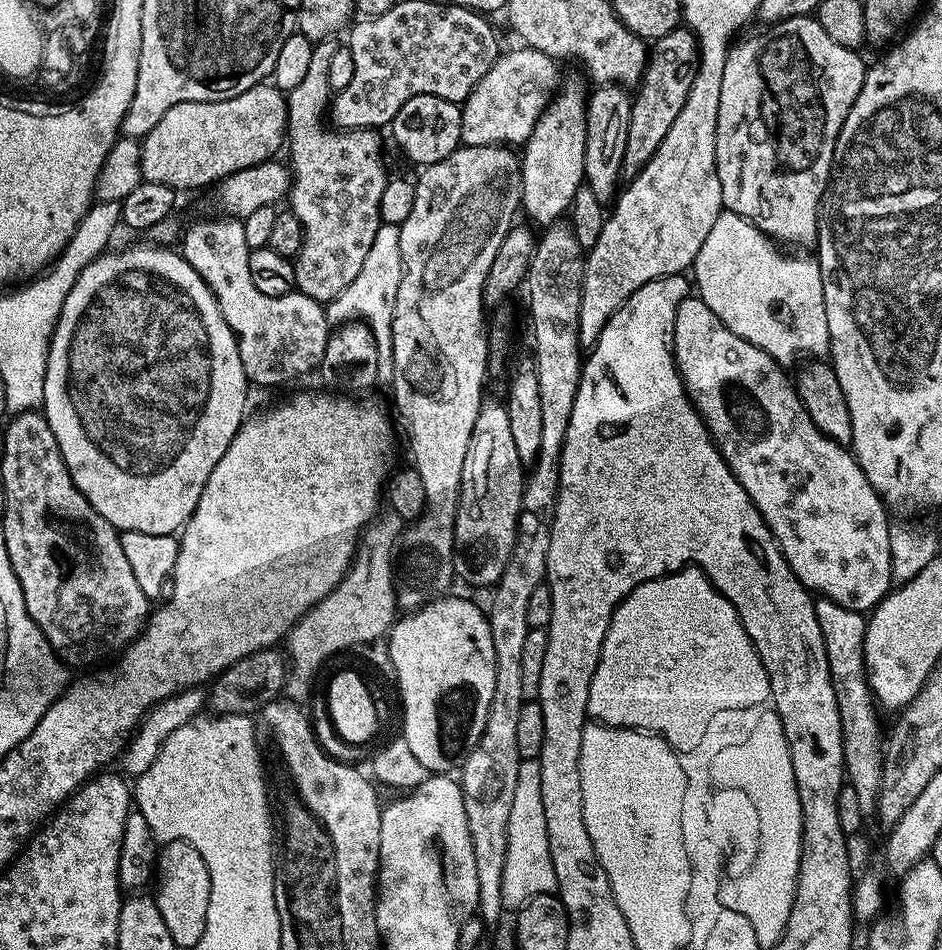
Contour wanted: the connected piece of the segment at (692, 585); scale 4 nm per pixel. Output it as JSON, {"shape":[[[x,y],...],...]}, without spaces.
{"shape":[[[685,566],[678,572],[669,572],[666,576],[659,576],[656,580],[647,580],[645,584],[640,584],[614,610],[612,620],[610,623],[608,623],[608,629],[606,630],[606,638],[602,642],[602,650],[600,651],[600,657],[598,658],[598,666],[594,670],[594,678],[590,682],[590,694],[588,695],[588,714],[589,717],[595,721],[595,723],[607,724],[609,728],[635,728],[637,730],[643,730],[646,732],[654,732],[657,736],[662,737],[662,739],[664,739],[675,751],[678,751],[679,748],[690,748],[690,738],[698,740],[698,738],[702,736],[704,726],[708,724],[708,720],[712,718],[712,714],[716,714],[718,710],[724,710],[724,708],[728,708],[728,706],[730,706],[730,708],[744,708],[744,706],[750,706],[750,704],[758,704],[758,702],[760,702],[764,696],[772,696],[771,688],[768,682],[768,672],[762,666],[760,656],[756,652],[756,647],[752,645],[752,640],[746,634],[746,630],[742,626],[740,615],[736,613],[736,607],[733,606],[733,604],[730,603],[730,601],[728,601],[727,598],[724,597],[724,595],[722,595],[721,592],[708,581],[708,577],[705,576],[699,568],[695,566]]]}

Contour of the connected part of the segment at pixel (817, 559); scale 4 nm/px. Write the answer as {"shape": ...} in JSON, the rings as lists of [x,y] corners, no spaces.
{"shape":[[[685,298],[676,307],[672,331],[672,355],[676,357],[676,368],[684,380],[684,389],[687,390],[688,397],[692,399],[692,405],[696,407],[696,412],[704,421],[704,425],[708,427],[712,441],[716,443],[716,448],[722,454],[722,458],[730,466],[734,478],[742,482],[742,490],[750,494],[754,506],[764,515],[764,523],[768,525],[773,538],[779,544],[780,552],[786,558],[790,570],[794,570],[794,574],[804,583],[809,592],[819,594],[825,600],[838,602],[838,606],[846,606],[846,610],[871,613],[872,609],[888,595],[894,584],[892,559],[890,558],[890,534],[888,533],[890,512],[880,495],[874,490],[874,486],[870,486],[866,474],[862,474],[856,457],[845,445],[829,438],[811,421],[810,414],[804,409],[803,402],[799,400],[795,383],[784,373],[787,371],[781,364],[774,358],[770,358],[770,354],[766,354],[758,346],[746,342],[746,338],[738,338],[738,334],[734,334],[734,330],[727,328],[716,317],[714,310],[710,310],[710,306],[703,304],[699,298]]]}

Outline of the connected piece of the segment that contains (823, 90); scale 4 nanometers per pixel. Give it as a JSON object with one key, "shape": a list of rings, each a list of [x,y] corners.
{"shape":[[[812,16],[779,20],[777,24],[765,27],[763,31],[764,33],[752,32],[745,40],[737,39],[729,47],[726,70],[722,70],[722,94],[718,98],[718,118],[716,119],[716,169],[718,182],[722,182],[722,202],[727,211],[749,220],[759,232],[765,232],[769,240],[781,246],[797,244],[800,247],[797,249],[808,250],[816,243],[820,200],[828,190],[836,139],[846,122],[846,114],[854,106],[864,85],[866,63],[864,64],[863,58],[860,57],[861,53],[857,49],[838,46],[838,42],[832,41],[830,34],[826,34],[826,30],[822,30],[822,26]]]}

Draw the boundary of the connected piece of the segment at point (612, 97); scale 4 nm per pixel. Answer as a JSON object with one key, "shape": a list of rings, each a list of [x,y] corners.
{"shape":[[[600,84],[587,97],[586,150],[584,151],[584,179],[600,205],[609,205],[617,196],[621,183],[622,157],[629,133],[631,95],[621,85]]]}

